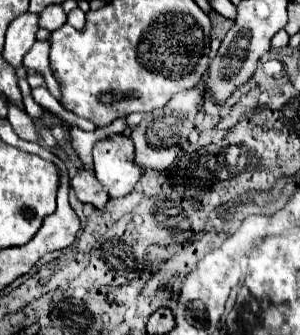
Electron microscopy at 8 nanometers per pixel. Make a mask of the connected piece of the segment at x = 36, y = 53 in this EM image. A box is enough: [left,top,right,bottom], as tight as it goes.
[23,41,61,102]

